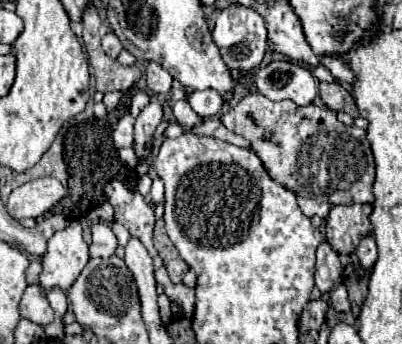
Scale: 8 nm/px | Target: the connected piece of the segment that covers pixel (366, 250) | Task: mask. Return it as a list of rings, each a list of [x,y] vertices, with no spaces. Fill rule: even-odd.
[[[368,235],[368,237],[364,237],[364,239],[360,241],[360,245],[358,245],[358,249],[356,249],[356,255],[358,255],[360,265],[362,265],[364,269],[372,269],[372,267],[374,267],[376,259],[378,259],[378,251],[376,251],[376,241],[374,241],[372,235]]]

